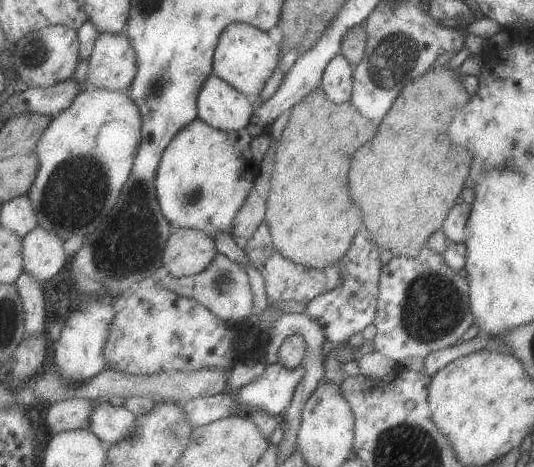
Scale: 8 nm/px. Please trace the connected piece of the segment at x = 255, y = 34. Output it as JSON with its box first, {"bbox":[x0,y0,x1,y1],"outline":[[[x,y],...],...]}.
{"bbox":[214,23,283,100],"outline":[[[235,23],[220,39],[219,48],[216,50],[214,75],[223,78],[250,99],[257,100],[277,72],[283,54],[281,42],[274,33],[265,32],[253,25]]]}

